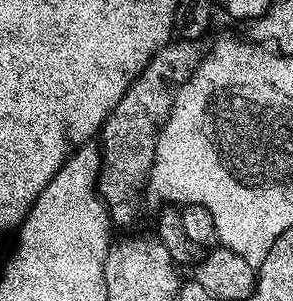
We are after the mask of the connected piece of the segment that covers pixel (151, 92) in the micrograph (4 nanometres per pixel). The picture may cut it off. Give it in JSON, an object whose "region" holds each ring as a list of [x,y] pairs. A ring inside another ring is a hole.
{"region":[[[181,38],[162,47],[148,62],[148,66],[144,66],[124,98],[116,102],[112,114],[108,114],[102,123],[98,195],[115,225],[132,223],[138,212],[142,191],[147,191],[150,171],[154,165],[158,133],[170,116],[176,89],[189,80],[198,68],[198,47],[195,41]]]}

